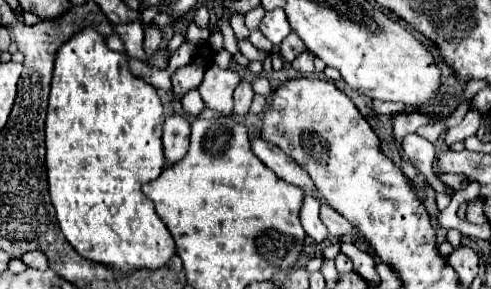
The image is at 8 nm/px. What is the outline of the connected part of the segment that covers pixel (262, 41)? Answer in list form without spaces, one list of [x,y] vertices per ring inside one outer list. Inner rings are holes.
[[[257,29],[257,31],[253,31],[251,33],[251,37],[249,37],[249,41],[259,49],[259,51],[265,51],[265,53],[271,53],[271,49],[273,49],[273,45],[271,45],[271,41]]]

